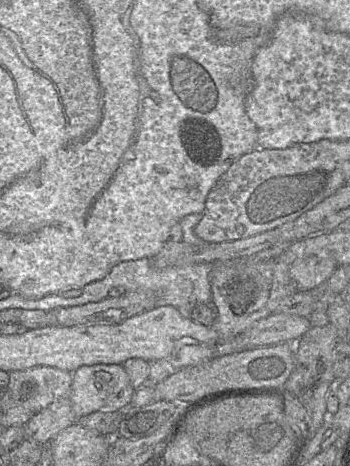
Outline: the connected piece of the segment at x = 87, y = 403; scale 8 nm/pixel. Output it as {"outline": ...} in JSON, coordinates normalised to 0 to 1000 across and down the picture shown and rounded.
{"outline":[[[274,781],[231,785],[206,803],[200,861],[217,897],[274,882],[340,882],[374,861],[386,835],[343,781]]]}

